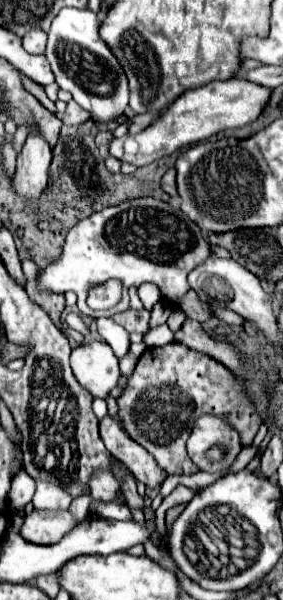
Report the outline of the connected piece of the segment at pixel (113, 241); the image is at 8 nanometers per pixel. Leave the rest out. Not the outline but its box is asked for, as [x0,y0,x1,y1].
[37,196,211,318]

